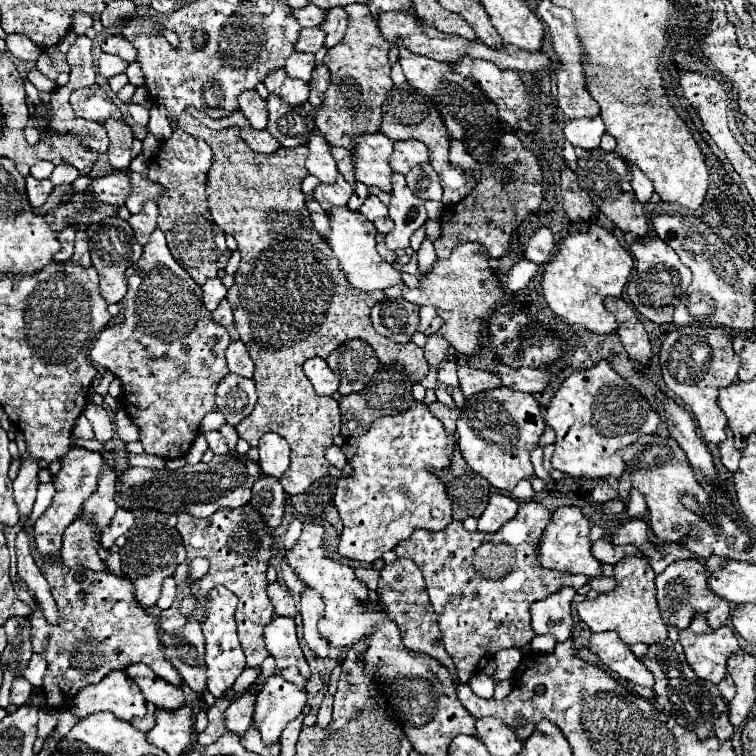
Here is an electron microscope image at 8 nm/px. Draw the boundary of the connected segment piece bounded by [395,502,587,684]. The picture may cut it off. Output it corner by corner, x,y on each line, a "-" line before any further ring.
521,502
519,512
513,520
503,524
493,534
483,532
469,532
463,528
461,522
453,520
445,530
439,532
427,532
423,528
415,528
415,532
403,540
399,546
395,546
395,554
403,558
411,558
419,570
423,572
423,578
427,582
427,592
431,606
437,614
437,622
443,634
443,644
447,654
453,658
457,672
459,672
459,684
467,684
471,674
479,668
477,662
481,658
491,658
495,652
503,648
521,648
531,642
535,632
531,630
531,614
529,606
535,600
543,600
561,588
581,588
587,584
587,576
569,576
555,570
539,568
537,548
541,534
545,526
551,520
551,512
539,504
539,502

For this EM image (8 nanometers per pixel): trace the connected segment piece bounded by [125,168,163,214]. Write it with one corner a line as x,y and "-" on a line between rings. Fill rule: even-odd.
129,168
125,172
127,172
127,176
131,176
131,196
127,196
127,200
125,200
125,206
129,208
129,212
135,214
145,200
163,198
163,188
159,184
143,178
139,172
133,172

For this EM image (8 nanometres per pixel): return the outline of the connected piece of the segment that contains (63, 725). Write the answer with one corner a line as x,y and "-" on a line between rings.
63,712
63,714
59,714
59,724
57,724
57,732
55,732
55,738
59,738
59,736
65,736
75,724
79,722
79,718
75,716
75,714
71,714
71,712

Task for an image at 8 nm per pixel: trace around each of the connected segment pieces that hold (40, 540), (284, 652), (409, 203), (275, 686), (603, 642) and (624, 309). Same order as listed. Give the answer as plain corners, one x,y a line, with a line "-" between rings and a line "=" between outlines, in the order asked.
71,448
63,460
61,460
61,470
59,474
53,478
55,484
55,498
51,502
51,506
37,518
37,522
33,524
33,536
37,542
37,550
41,554
55,554
61,548
61,536
65,532
65,528
75,520
77,512
83,506
83,500
87,496
91,496
97,488
97,476
99,470
103,466
103,458
99,452
87,452
83,448
=
275,616
265,626
265,642
267,642
269,654
277,662
277,668
295,666
303,678
311,676
297,640
295,620
291,616
=
397,172
391,174
391,202
389,202
389,216
393,220
393,230
385,236
385,244
391,250
407,248
409,236
421,228
427,220
423,200
415,198
405,184
405,178
=
271,676
255,700
253,720
265,744
275,744
283,728
295,720
307,702
307,692
283,676
=
615,632
591,634
589,650
597,654
609,670
617,672
627,682
641,686
651,686
655,682
651,672
633,656
629,646
625,646
=
607,298
605,308
617,318
617,324
619,324
617,336
623,342
629,358
635,362
649,364
651,344
637,312
623,298

